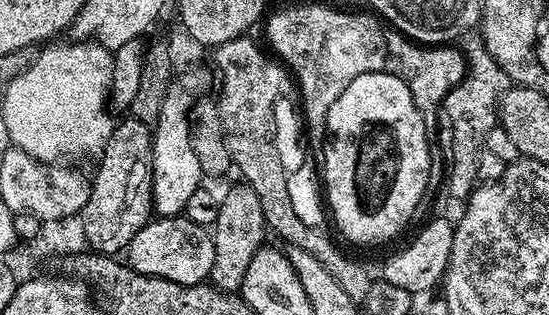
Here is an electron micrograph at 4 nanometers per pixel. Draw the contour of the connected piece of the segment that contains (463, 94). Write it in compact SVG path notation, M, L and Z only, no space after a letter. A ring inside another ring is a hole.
M469 33L464 36L463 54L465 57L465 66L467 68L464 79L455 89L451 89L451 93L447 93L447 97L441 103L440 114L443 116L443 127L449 130L449 147L447 143L447 151L451 156L451 166L447 171L447 184L449 183L449 195L458 201L468 199L469 194L473 192L474 187L478 186L477 178L477 153L485 147L485 138L491 132L493 127L498 126L497 102L501 99L501 94L508 91L511 86L511 80L506 75L505 70L495 61L495 57L491 57L491 53L487 51L487 45L480 34Z

